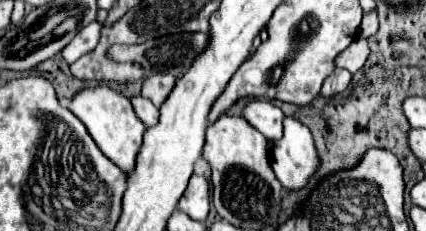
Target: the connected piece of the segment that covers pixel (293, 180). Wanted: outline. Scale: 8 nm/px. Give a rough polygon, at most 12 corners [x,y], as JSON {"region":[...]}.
{"region":[[284,120],[272,168],[286,190],[302,190],[320,168],[302,122]]}

